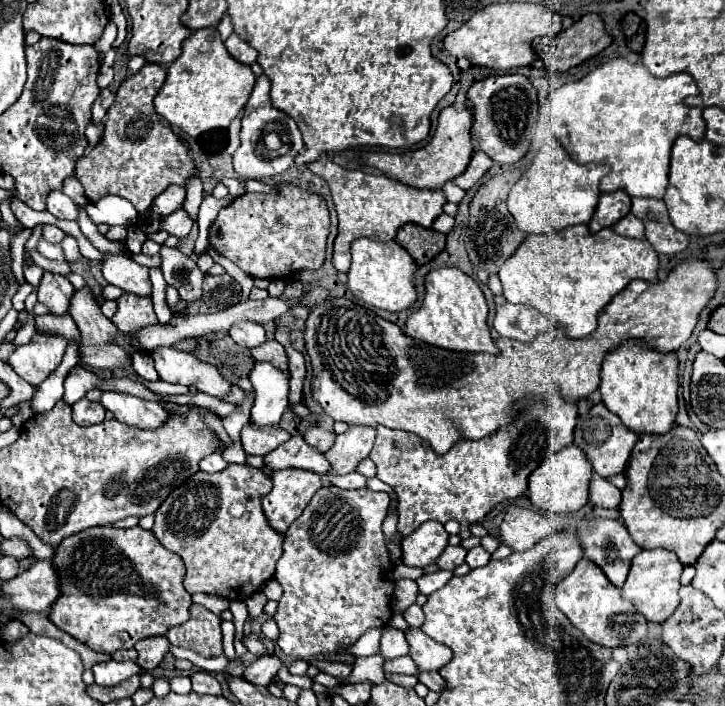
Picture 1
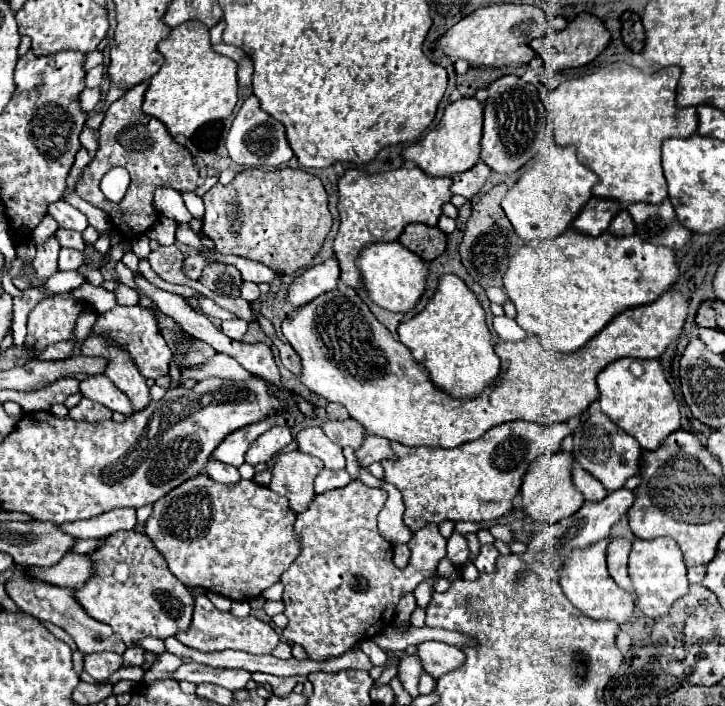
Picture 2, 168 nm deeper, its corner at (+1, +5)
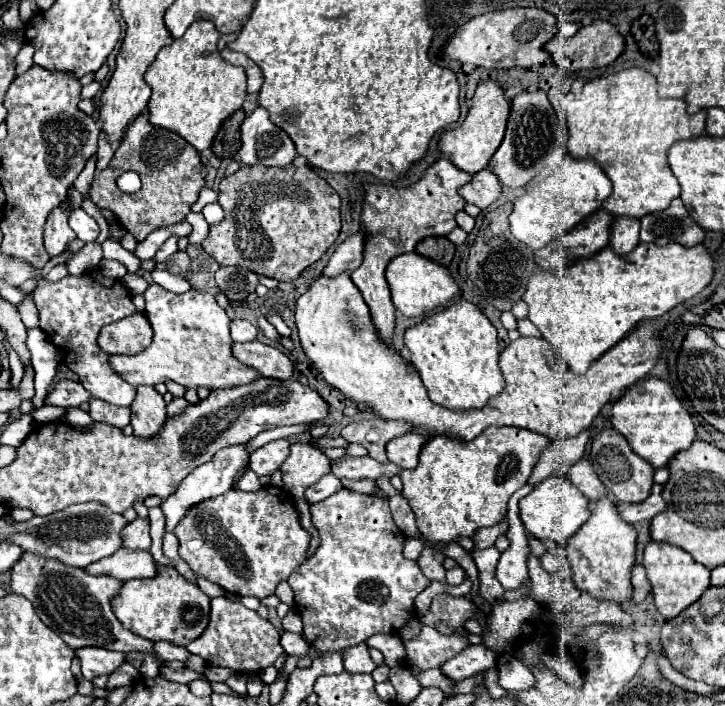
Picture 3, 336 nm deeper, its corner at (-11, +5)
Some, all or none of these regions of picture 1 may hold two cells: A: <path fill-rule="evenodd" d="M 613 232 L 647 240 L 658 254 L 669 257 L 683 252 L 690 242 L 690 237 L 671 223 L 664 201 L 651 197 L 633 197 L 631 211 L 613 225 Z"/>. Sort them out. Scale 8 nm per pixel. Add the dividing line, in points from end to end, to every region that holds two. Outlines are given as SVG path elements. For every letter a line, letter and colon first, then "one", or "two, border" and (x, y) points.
A: two, border (630, 212), (642, 222), (646, 239)

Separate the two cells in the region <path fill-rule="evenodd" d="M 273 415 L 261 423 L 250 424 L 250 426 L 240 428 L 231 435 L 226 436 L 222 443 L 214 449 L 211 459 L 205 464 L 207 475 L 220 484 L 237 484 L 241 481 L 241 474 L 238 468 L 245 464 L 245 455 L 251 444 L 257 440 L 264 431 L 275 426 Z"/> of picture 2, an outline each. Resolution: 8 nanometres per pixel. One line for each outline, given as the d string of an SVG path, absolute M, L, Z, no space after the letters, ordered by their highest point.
M274 416L263 420L261 423L250 424L250 426L240 428L239 431L234 431L231 435L226 436L222 443L212 452L211 459L217 460L217 463L225 464L225 466L235 468L245 464L245 455L247 455L248 449L251 448L251 444L264 431L268 431L272 426L275 426Z
M208 459L205 469L207 469L209 478L212 478L215 482L220 482L220 484L237 484L241 481L241 474L238 468L217 463L217 460Z

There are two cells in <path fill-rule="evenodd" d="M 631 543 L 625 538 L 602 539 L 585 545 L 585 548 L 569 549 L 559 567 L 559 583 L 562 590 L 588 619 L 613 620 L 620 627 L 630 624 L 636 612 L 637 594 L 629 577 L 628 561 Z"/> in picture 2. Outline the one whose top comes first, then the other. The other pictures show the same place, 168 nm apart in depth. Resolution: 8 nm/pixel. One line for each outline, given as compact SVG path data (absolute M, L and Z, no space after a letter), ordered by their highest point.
M609 538L597 540L592 544L585 545L585 548L569 549L563 564L559 567L559 583L562 590L588 619L593 620L613 620L617 622L620 627L626 627L624 624L630 624L636 612L635 599L620 588L612 576L610 576L607 568L607 548Z
M625 538L610 539L607 548L607 568L614 582L628 592L632 599L637 599L637 594L629 577L628 561L631 552L631 543Z

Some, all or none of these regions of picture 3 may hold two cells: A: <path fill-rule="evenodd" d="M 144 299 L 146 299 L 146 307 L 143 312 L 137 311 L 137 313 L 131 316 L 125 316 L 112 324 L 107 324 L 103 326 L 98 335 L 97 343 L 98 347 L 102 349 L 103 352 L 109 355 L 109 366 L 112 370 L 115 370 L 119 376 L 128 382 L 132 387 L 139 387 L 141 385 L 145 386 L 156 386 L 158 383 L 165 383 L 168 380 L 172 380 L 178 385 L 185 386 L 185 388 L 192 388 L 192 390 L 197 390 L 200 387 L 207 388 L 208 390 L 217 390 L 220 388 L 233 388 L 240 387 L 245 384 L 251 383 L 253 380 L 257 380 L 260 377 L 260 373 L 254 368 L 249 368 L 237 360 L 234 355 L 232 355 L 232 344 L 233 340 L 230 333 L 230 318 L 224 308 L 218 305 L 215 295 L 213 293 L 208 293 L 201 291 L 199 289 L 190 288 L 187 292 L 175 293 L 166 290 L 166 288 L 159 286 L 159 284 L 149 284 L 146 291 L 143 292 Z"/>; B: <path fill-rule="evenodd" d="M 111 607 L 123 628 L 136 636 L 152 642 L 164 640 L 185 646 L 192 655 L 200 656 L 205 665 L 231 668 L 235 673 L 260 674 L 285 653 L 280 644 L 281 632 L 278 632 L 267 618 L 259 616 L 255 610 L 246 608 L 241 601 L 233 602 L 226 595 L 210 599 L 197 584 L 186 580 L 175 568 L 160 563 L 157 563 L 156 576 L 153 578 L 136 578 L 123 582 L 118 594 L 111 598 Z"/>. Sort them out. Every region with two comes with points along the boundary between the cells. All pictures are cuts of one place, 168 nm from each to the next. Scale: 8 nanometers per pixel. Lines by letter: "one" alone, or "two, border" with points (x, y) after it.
A: two, border (143, 311), (152, 330), (151, 342), (138, 353), (112, 353), (109, 355)
B: two, border (211, 599), (205, 628), (200, 635), (192, 639), (185, 646)

